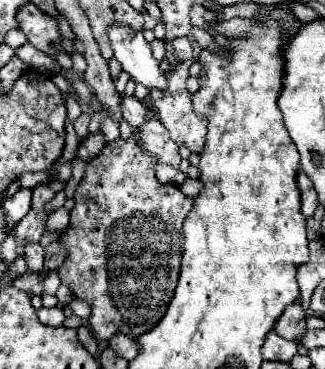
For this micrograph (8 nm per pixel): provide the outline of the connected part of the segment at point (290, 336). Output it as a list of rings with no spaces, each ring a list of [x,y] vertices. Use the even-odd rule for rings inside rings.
[[[295,300],[293,304],[289,304],[283,314],[279,316],[279,320],[275,322],[273,328],[281,338],[287,340],[297,340],[301,338],[301,334],[305,332],[305,312],[301,308],[301,302]]]

